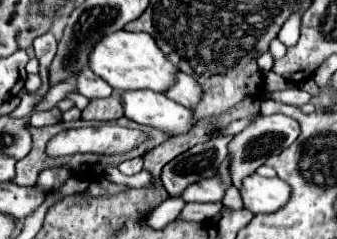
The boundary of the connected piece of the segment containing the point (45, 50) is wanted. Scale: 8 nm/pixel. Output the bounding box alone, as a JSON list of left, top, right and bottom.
[34,31,58,97]

